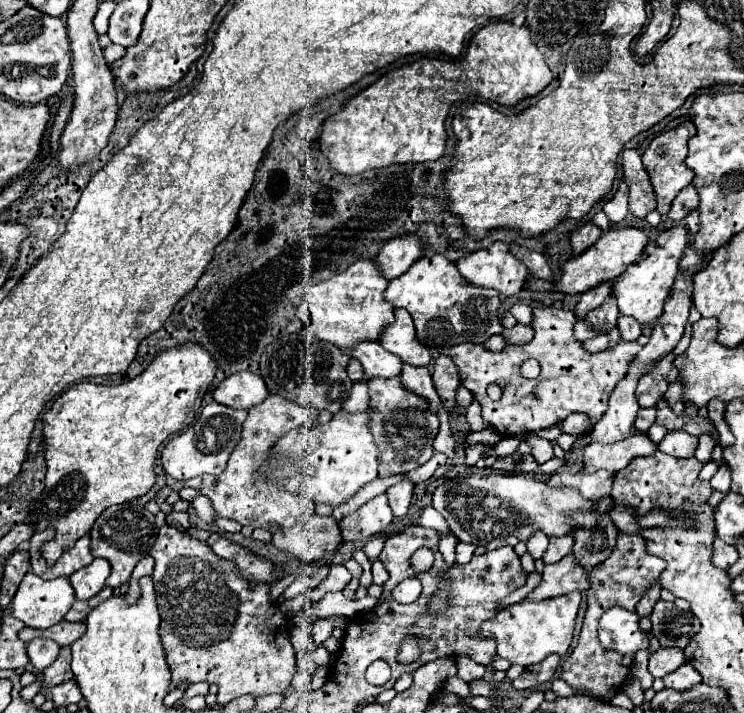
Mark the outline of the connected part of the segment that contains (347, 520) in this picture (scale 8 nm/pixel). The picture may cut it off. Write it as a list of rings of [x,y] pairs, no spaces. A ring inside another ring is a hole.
[[[382,494],[382,496],[368,500],[354,514],[344,516],[340,520],[340,530],[346,542],[358,542],[368,536],[382,534],[386,526],[392,522],[392,518],[394,516],[388,506],[388,498]]]

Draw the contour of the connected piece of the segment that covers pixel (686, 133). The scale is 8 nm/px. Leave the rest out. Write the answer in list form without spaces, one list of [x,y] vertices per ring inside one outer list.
[[[686,120],[686,122],[682,122],[680,126],[676,126],[676,128],[668,130],[668,132],[664,132],[664,134],[660,134],[660,136],[656,136],[656,138],[648,144],[648,150],[642,154],[642,164],[644,164],[644,168],[646,168],[648,176],[650,176],[652,186],[654,186],[656,204],[658,204],[656,210],[658,210],[660,214],[668,214],[670,204],[672,204],[672,200],[676,198],[676,194],[678,194],[684,186],[688,186],[688,184],[692,182],[692,178],[694,178],[692,170],[684,164],[684,160],[686,160],[686,156],[688,156],[688,146],[686,146],[686,144],[688,144],[688,140],[690,140],[694,134],[696,134],[694,124],[692,124],[690,120]]]

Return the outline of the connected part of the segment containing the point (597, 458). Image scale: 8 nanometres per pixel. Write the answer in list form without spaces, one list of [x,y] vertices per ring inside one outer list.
[[[632,434],[622,442],[614,444],[590,444],[584,448],[584,468],[582,472],[596,472],[596,470],[608,470],[610,474],[616,474],[624,466],[628,466],[638,456],[650,456],[658,450],[656,444],[650,442],[646,434]]]

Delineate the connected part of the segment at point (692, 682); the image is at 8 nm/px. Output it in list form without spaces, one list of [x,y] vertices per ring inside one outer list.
[[[686,662],[684,666],[680,666],[676,672],[668,674],[668,676],[664,678],[666,688],[672,688],[672,690],[678,690],[678,692],[688,690],[688,688],[700,684],[700,682],[702,682],[702,678],[700,678],[698,670],[694,670],[688,662]]]

